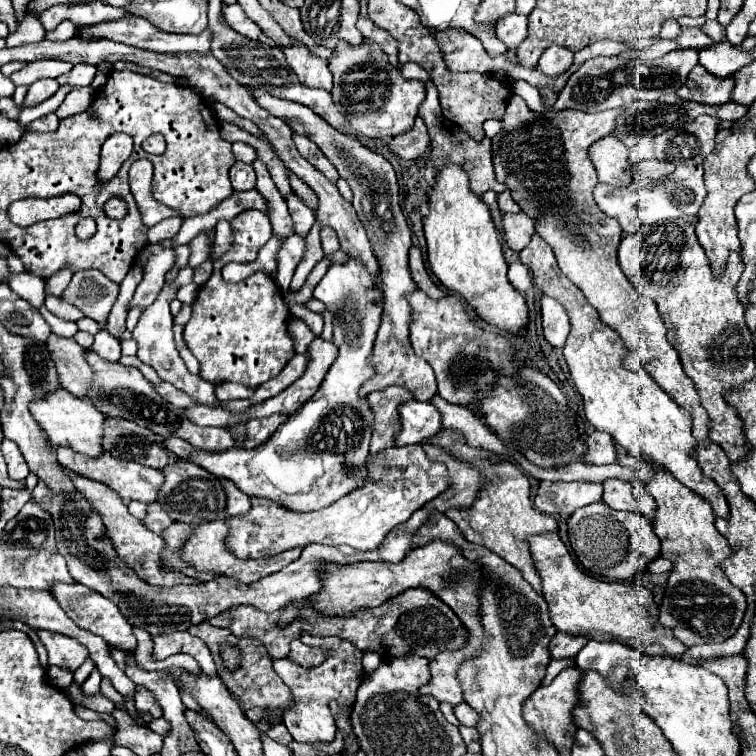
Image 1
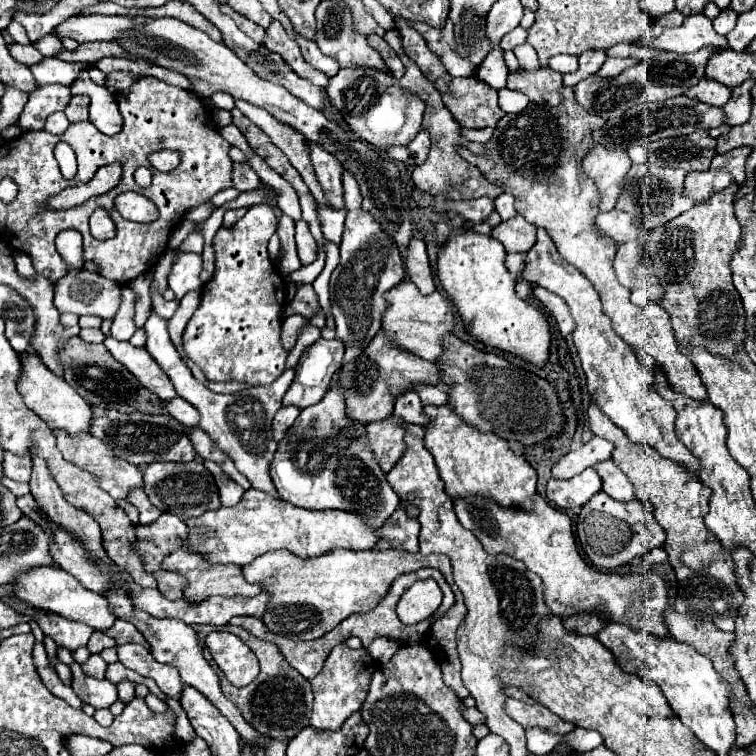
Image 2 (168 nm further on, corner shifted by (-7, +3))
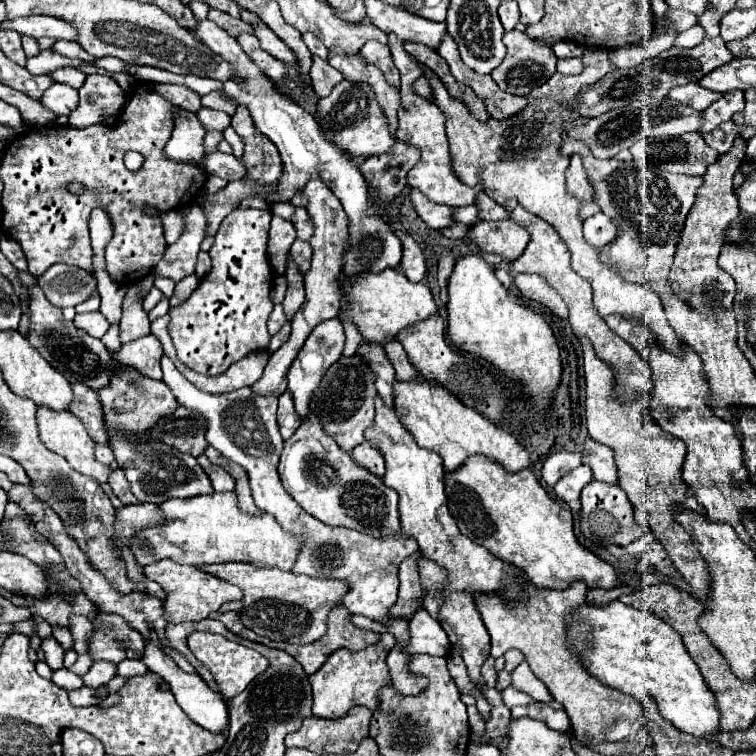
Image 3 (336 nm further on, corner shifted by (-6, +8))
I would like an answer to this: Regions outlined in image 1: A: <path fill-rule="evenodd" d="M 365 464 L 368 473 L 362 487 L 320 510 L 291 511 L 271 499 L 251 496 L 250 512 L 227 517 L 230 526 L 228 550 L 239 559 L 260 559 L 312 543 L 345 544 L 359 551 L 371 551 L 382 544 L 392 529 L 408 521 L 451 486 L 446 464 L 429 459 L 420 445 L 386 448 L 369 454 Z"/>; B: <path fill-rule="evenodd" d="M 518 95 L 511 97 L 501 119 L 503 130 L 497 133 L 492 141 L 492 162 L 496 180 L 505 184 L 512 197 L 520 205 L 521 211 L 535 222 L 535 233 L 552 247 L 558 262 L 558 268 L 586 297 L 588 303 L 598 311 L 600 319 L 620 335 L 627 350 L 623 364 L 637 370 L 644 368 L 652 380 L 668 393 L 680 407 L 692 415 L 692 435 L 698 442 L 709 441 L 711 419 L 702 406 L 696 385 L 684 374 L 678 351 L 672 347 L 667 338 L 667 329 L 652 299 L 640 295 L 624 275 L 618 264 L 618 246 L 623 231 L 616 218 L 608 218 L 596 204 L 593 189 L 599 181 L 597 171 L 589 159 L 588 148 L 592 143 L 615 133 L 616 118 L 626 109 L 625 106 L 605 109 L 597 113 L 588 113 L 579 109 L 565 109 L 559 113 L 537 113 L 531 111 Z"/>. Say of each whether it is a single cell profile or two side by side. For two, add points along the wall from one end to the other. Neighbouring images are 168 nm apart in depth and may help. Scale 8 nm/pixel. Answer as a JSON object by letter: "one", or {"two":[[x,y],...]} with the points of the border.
{"A":"one","B":"one"}

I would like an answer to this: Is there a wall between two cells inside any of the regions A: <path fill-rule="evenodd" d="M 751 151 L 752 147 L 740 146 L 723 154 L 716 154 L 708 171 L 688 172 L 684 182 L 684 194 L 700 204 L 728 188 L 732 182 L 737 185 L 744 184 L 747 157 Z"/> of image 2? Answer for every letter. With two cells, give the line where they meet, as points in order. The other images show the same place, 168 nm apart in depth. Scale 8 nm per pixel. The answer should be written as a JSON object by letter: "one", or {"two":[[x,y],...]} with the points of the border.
{"A":"one"}

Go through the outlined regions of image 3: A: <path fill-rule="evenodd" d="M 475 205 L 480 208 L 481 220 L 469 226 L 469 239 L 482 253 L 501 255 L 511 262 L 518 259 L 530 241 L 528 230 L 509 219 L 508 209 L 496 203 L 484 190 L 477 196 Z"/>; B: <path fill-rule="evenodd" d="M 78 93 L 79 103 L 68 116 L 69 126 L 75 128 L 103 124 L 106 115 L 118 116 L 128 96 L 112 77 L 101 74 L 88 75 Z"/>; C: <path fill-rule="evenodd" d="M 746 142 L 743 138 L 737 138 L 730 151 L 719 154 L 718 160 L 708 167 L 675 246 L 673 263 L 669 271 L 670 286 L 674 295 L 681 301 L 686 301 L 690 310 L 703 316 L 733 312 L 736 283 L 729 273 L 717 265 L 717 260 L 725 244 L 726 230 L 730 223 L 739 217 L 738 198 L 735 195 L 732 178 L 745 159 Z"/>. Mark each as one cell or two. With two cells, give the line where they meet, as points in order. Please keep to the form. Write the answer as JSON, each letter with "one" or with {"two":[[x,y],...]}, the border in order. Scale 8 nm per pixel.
{"A":{"two":[[508,218],[494,220],[481,220]]},"B":"one","C":"one"}

